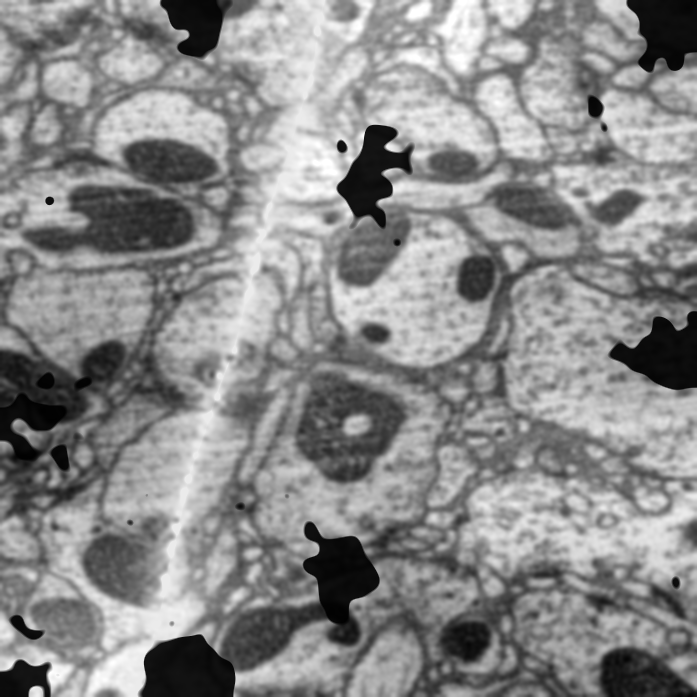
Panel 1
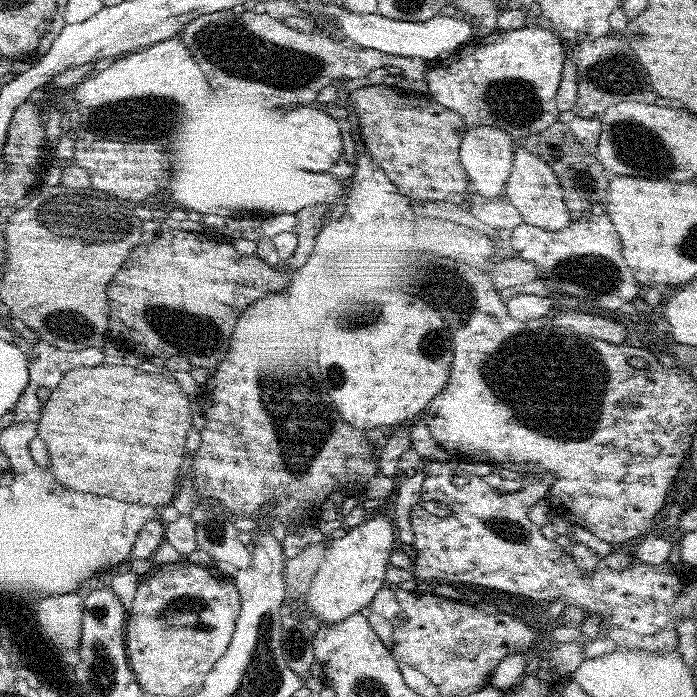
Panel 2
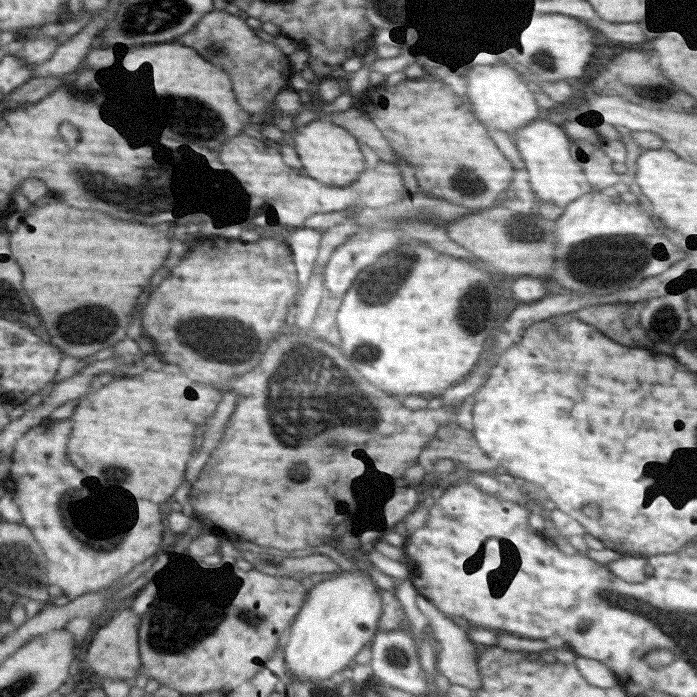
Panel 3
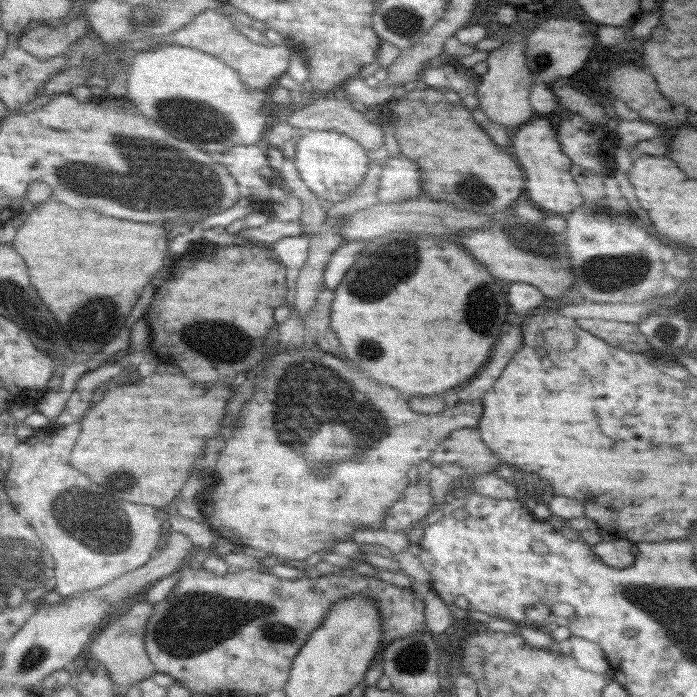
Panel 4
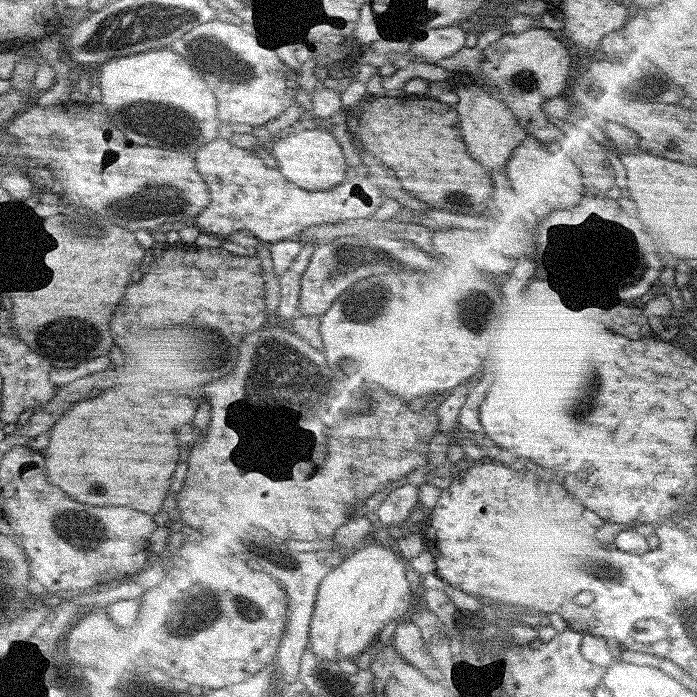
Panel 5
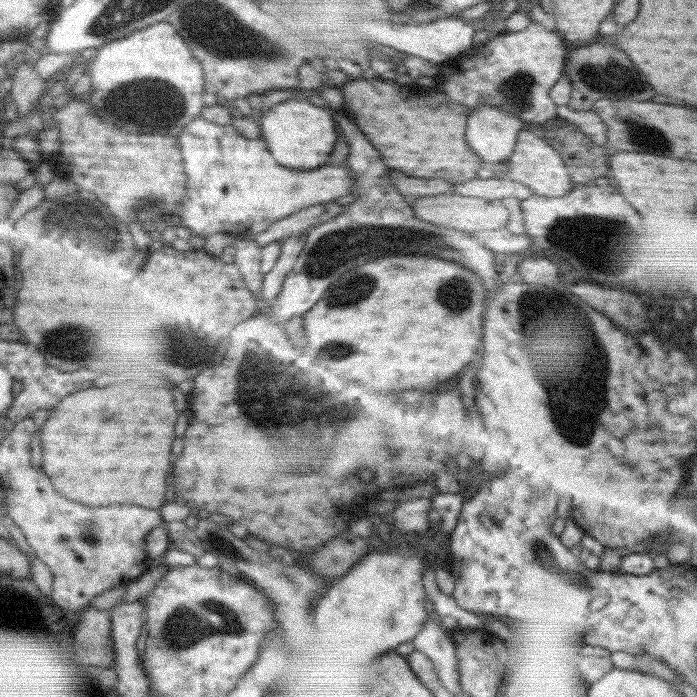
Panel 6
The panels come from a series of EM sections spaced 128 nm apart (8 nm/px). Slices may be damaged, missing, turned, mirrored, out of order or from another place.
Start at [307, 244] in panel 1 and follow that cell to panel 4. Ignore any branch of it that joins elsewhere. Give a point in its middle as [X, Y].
[314, 216]

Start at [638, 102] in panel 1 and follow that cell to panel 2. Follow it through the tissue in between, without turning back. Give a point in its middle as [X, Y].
[667, 232]

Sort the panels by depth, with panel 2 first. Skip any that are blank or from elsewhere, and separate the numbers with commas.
2, 6, 5, 3, 4, 1

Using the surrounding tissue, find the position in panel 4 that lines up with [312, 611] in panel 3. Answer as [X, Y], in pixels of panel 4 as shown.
[324, 617]

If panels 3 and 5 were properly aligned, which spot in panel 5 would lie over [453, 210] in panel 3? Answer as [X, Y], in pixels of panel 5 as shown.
[447, 223]

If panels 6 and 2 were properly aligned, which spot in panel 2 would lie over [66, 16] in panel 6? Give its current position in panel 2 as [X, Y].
[68, 40]

